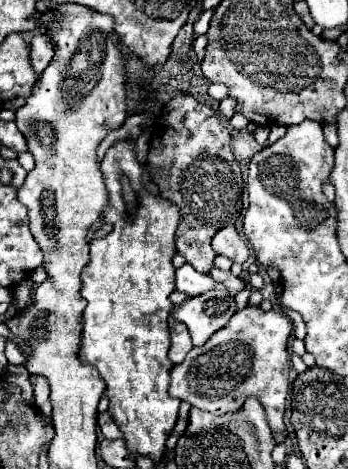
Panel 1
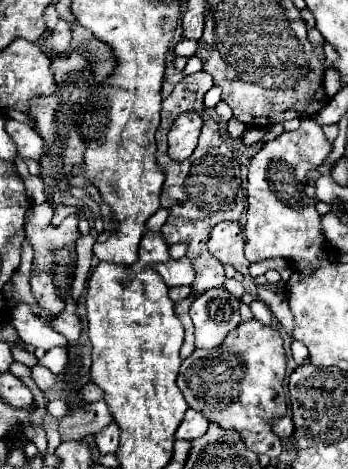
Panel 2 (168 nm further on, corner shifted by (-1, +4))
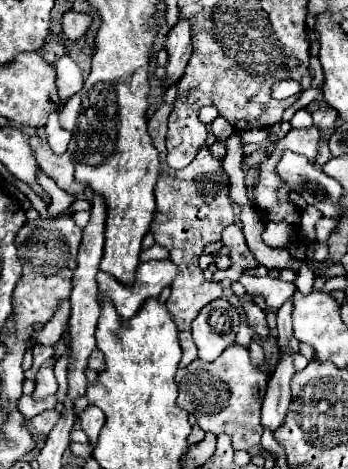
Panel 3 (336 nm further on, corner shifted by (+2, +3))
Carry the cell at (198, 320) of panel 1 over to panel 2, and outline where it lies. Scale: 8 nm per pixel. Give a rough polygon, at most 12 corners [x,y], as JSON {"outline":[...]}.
{"outline":[[226,288],[192,302],[196,348],[216,348],[240,322]]}

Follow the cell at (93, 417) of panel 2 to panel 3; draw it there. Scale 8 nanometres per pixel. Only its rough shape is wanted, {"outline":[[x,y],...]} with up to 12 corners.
{"outline":[[55,409],[31,419],[37,431],[47,435],[59,419]]}

